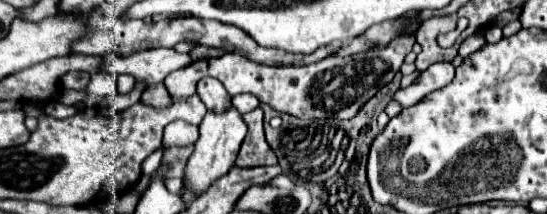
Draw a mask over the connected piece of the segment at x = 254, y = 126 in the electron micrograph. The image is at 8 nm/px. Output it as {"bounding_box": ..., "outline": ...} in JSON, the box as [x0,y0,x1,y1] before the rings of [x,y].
{"bounding_box":[236,108,278,168],"outline":[[[256,108],[248,114],[242,114],[242,120],[248,126],[248,134],[242,142],[242,148],[238,152],[236,166],[240,168],[254,168],[254,166],[266,166],[266,164],[278,164],[276,154],[268,146],[264,138],[264,128],[262,128],[262,110]]]}

